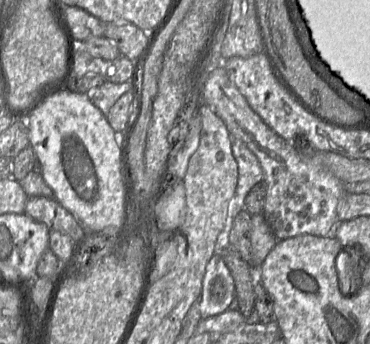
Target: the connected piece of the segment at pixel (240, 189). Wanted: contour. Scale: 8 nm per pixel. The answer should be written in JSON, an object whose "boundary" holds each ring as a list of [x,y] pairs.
{"boundary":[[[231,136],[232,154],[238,166],[238,180],[234,196],[229,202],[227,218],[216,242],[216,253],[229,244],[229,233],[236,215],[244,209],[244,201],[251,188],[264,179],[264,172],[256,155],[239,139]]]}

